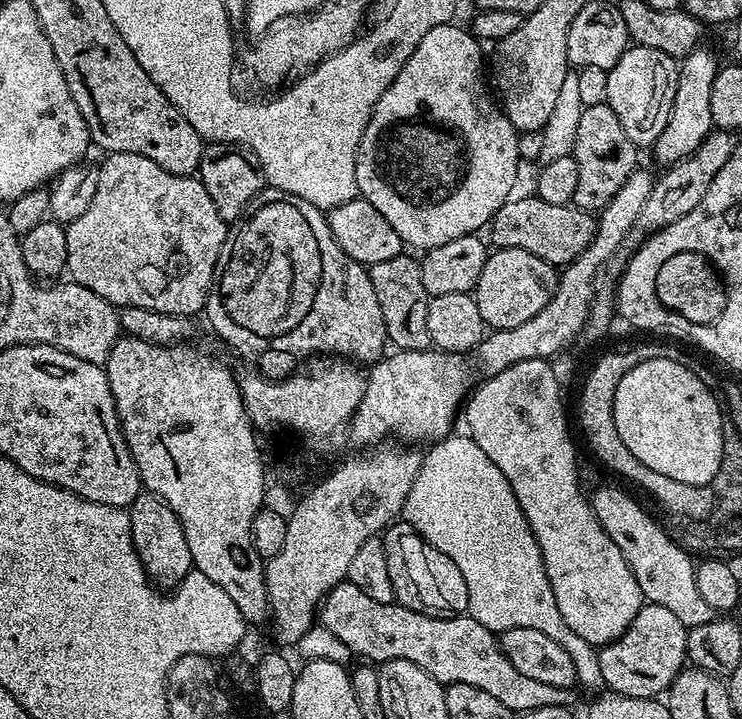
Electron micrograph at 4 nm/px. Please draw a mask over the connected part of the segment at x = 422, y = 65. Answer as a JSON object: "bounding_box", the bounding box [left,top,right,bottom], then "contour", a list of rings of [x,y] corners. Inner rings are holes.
{"bounding_box":[356,22,521,250],"contour":[[[453,22],[434,26],[434,30],[430,30],[426,38],[422,38],[422,42],[418,42],[418,50],[414,50],[414,54],[406,58],[402,70],[398,70],[398,78],[394,78],[386,94],[378,98],[378,106],[374,106],[374,114],[370,114],[370,122],[362,134],[362,142],[356,155],[356,187],[359,195],[366,202],[370,202],[370,206],[374,206],[374,210],[378,210],[378,214],[382,214],[382,218],[386,218],[386,222],[394,226],[394,230],[398,230],[398,238],[402,238],[402,242],[409,249],[427,250],[446,246],[446,242],[454,242],[454,238],[479,233],[491,224],[492,215],[513,195],[516,171],[520,168],[521,137],[490,91],[490,84],[486,79],[486,56],[480,53],[481,41],[477,40],[467,27],[459,28],[458,24]]]}

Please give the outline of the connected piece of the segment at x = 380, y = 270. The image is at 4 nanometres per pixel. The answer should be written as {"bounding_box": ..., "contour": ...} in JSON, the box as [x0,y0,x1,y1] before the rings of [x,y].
{"bounding_box":[368,254,432,352],"contour":[[[401,254],[371,265],[368,277],[374,286],[374,294],[378,294],[378,306],[382,306],[389,341],[405,352],[422,352],[432,344],[430,330],[426,330],[426,310],[430,297],[426,286],[422,286],[419,259],[415,255],[408,255],[412,254]]]}

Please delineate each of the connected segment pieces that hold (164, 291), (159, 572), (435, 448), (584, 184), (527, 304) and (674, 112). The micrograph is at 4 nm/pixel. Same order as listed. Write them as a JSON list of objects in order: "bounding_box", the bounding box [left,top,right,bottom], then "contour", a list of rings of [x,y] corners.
[{"bounding_box":[66,152,230,318],"contour":[[[109,152],[103,157],[105,160],[98,164],[98,190],[94,192],[94,199],[90,202],[90,206],[85,212],[78,218],[74,218],[74,222],[67,225],[66,228],[66,254],[68,255],[68,267],[66,269],[71,283],[81,284],[86,286],[86,290],[94,290],[94,294],[98,294],[102,298],[106,298],[106,302],[115,304],[117,309],[129,308],[130,306],[142,306],[146,310],[158,310],[162,314],[174,314],[175,316],[187,316],[189,318],[195,317],[195,312],[203,313],[208,303],[208,292],[212,288],[212,279],[214,278],[214,270],[216,269],[216,263],[220,257],[220,251],[222,246],[226,242],[228,233],[230,231],[229,221],[222,218],[222,214],[218,214],[218,210],[214,207],[214,198],[210,198],[210,194],[206,194],[206,186],[202,186],[202,182],[196,176],[175,176],[170,174],[166,170],[162,170],[162,166],[158,166],[158,162],[150,162],[150,158],[142,158],[142,154],[130,154],[129,152]]]},{"bounding_box":[126,490,193,589],"contour":[[[147,490],[140,491],[138,498],[134,498],[126,511],[130,518],[134,550],[142,562],[144,573],[157,589],[177,588],[193,571],[190,546],[186,546],[186,534],[182,534],[182,522],[178,522],[178,514],[174,514],[174,510],[170,510],[162,498]]]},{"bounding_box":[403,434,601,688],"contour":[[[449,434],[431,445],[429,452],[423,453],[418,476],[410,486],[410,494],[404,503],[403,523],[409,524],[417,534],[434,550],[446,554],[458,570],[462,570],[462,578],[466,578],[468,591],[467,615],[473,616],[482,626],[494,633],[505,632],[511,628],[529,628],[542,630],[566,654],[570,654],[570,662],[574,662],[577,681],[592,688],[601,683],[600,658],[597,649],[586,638],[578,638],[558,611],[558,602],[554,602],[554,590],[550,590],[550,578],[546,578],[546,566],[542,562],[542,554],[538,550],[538,542],[518,506],[518,498],[514,498],[514,490],[510,490],[510,482],[506,482],[506,474],[486,458],[472,437],[467,434]]]},{"bounding_box":[571,102,638,213],"contour":[[[607,102],[598,106],[584,108],[578,121],[577,138],[573,144],[571,155],[578,162],[578,186],[574,190],[572,204],[583,212],[599,213],[622,190],[626,178],[637,171],[636,152],[638,146],[630,142],[626,130],[622,130],[622,122],[610,110]]]},{"bounding_box":[474,248,558,329],"contour":[[[498,248],[489,255],[486,266],[482,266],[482,278],[478,278],[474,295],[478,302],[485,325],[489,329],[513,328],[522,326],[522,322],[530,322],[546,302],[556,292],[558,272],[555,267],[542,258],[534,258],[534,254],[526,254],[526,250]]]},{"bounding_box":[650,46,721,166],"contour":[[[707,46],[694,49],[684,56],[678,64],[678,86],[674,86],[674,106],[670,110],[670,118],[666,118],[666,126],[662,134],[651,144],[650,152],[660,166],[671,166],[684,160],[714,131],[710,114],[710,94],[714,94],[714,78],[721,70],[716,64],[716,56]]]}]

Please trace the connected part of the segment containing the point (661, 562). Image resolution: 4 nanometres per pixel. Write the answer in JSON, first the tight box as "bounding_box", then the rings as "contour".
{"bounding_box":[590,488,717,629],"contour":[[[600,488],[591,493],[590,503],[598,522],[606,534],[610,534],[614,546],[622,550],[622,558],[626,558],[630,570],[634,570],[634,578],[638,578],[638,586],[647,603],[666,606],[666,610],[671,610],[687,629],[717,619],[717,612],[698,595],[693,557],[681,550],[661,521],[659,524],[634,497],[627,496],[620,488]]]}

